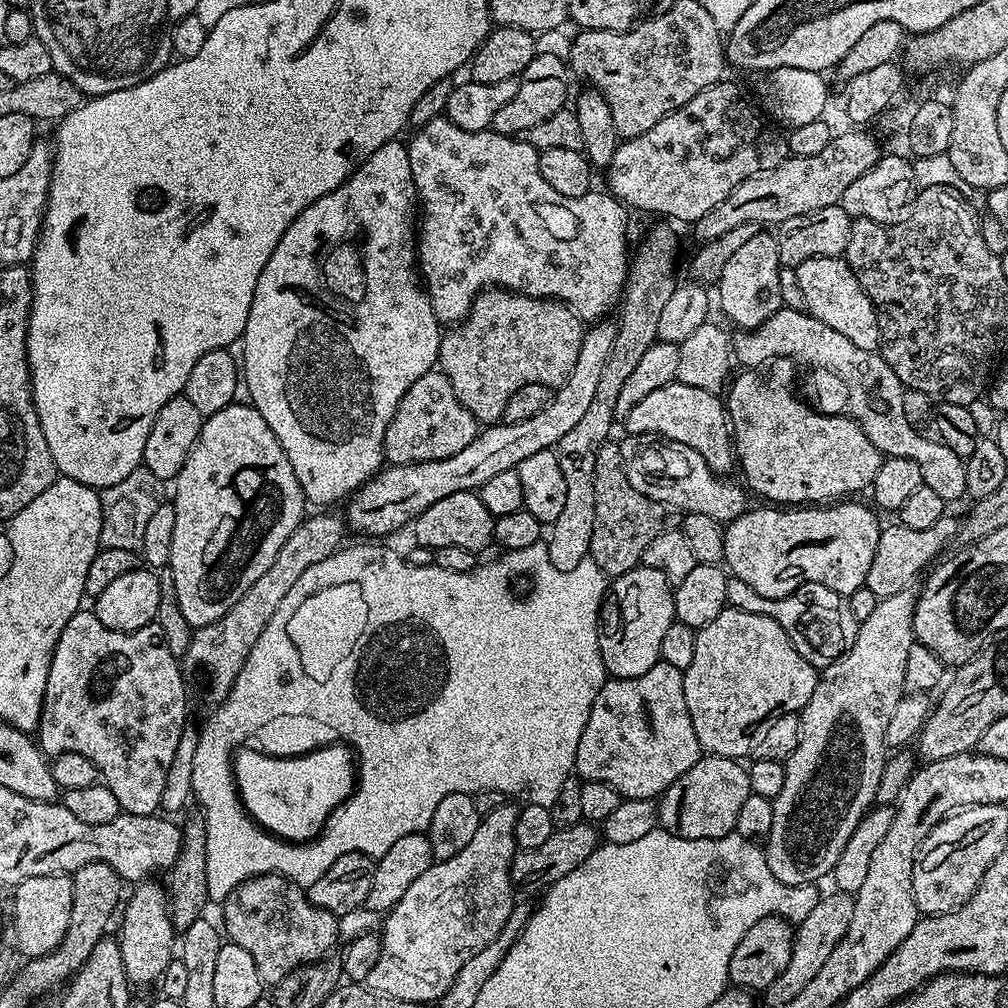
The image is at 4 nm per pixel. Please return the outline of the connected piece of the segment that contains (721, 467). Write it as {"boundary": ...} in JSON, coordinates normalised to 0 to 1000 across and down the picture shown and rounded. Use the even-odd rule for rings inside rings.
{"boundary":[[[668,379],[637,395],[637,399],[633,399],[633,403],[618,414],[617,421],[623,424],[626,432],[677,438],[692,446],[708,469],[722,470],[728,464],[728,434],[724,428],[719,398],[711,390]]]}

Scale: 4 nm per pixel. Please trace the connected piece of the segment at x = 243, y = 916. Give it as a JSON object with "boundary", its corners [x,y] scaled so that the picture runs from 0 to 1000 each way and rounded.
{"boundary":[[[263,867],[241,873],[222,892],[220,901],[220,921],[225,932],[247,944],[248,950],[252,950],[252,958],[256,958],[256,966],[266,978],[278,975],[280,970],[302,956],[322,951],[337,929],[335,910],[311,897],[305,884],[283,869]]]}

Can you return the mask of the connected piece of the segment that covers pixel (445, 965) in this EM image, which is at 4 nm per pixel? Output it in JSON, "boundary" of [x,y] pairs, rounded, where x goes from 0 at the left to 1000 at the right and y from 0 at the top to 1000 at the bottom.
{"boundary":[[[508,796],[494,800],[488,807],[478,810],[470,831],[450,851],[433,853],[407,878],[407,883],[399,887],[399,891],[391,900],[385,902],[381,913],[381,925],[376,926],[377,945],[375,954],[371,954],[371,962],[367,962],[363,978],[375,986],[383,986],[387,990],[399,990],[403,994],[411,994],[415,998],[436,992],[438,986],[454,970],[454,962],[474,946],[474,942],[482,942],[490,931],[502,919],[510,900],[508,885],[510,878],[506,871],[508,852],[514,844],[510,831],[510,819],[514,815],[516,802]]]}

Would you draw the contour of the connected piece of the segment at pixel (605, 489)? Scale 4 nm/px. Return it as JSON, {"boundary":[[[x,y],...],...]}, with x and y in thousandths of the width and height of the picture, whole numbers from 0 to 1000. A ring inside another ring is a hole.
{"boundary":[[[604,435],[593,446],[592,461],[589,462],[589,522],[585,534],[585,555],[595,563],[600,572],[610,573],[621,569],[639,555],[641,542],[649,538],[653,530],[664,523],[664,505],[649,494],[641,494],[625,478],[619,469],[615,453],[615,442]]]}

